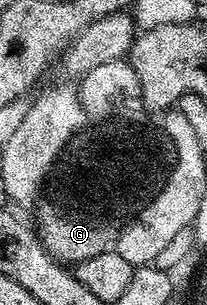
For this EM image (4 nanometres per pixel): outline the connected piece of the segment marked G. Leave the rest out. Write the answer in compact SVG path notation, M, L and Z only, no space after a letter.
M113 113L107 117L101 118L93 125L85 126L83 131L78 131L71 141L64 146L64 150L59 159L52 164L51 172L42 188L42 198L35 204L36 223L34 230L40 237L40 243L58 262L65 265L75 265L82 261L90 261L90 257L98 257L98 253L115 248L116 239L120 235L121 229L128 226L137 215L143 211L144 206L153 199L164 187L164 182L168 180L168 172L174 162L173 152L170 150L170 144L161 128L156 127L148 119L143 119L140 115L128 115L125 119L119 119L119 114Z

